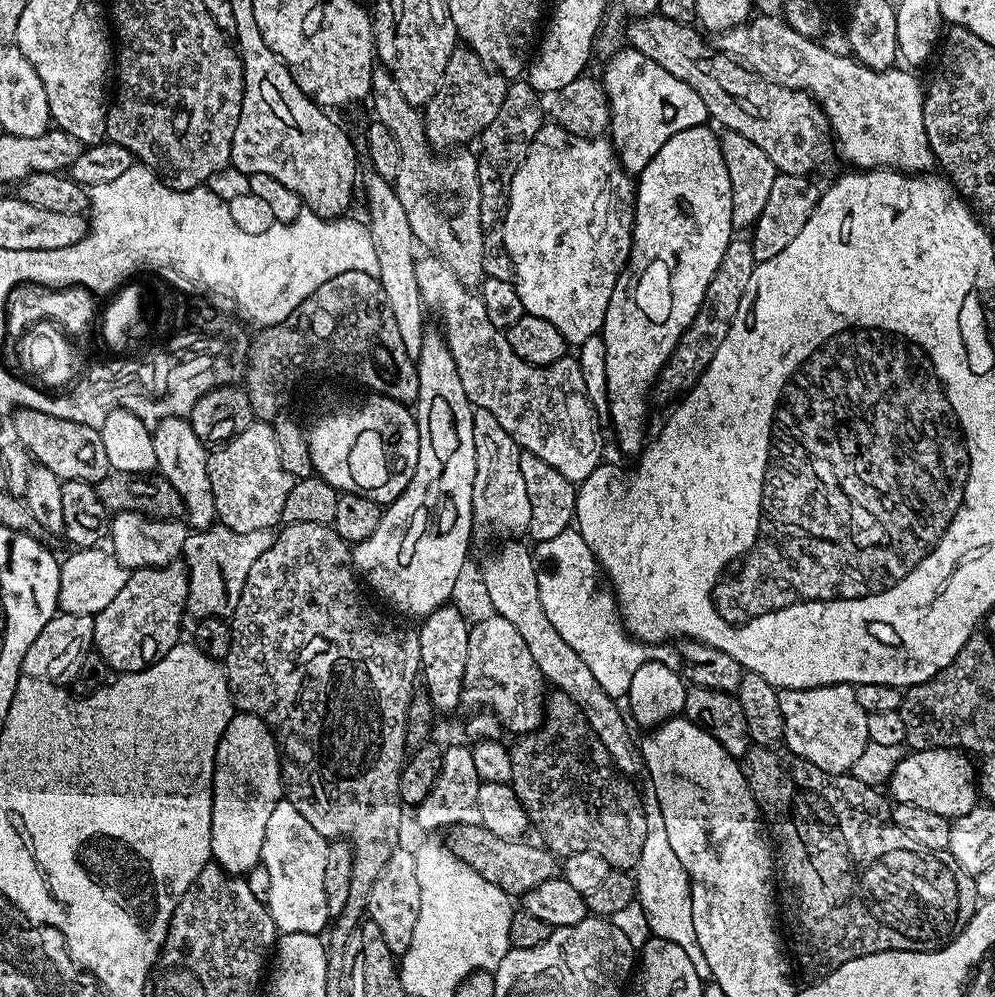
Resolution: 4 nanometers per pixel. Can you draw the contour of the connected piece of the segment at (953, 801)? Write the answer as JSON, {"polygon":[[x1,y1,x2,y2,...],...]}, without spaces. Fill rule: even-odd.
{"polygon":[[931,748,930,750,909,751,898,762,886,788,891,799,897,804,922,806,922,810,934,810,949,818,965,816,978,804,978,772,963,751,955,748]]}

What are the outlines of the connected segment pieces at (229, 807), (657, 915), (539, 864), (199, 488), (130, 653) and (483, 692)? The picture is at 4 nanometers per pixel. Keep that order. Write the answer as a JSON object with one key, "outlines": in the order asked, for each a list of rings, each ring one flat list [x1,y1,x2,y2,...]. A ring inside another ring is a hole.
{"outlines":[[[237,711,235,715,233,715,230,723,226,726,226,730,218,742,218,750,216,751,216,769,214,770,214,778,212,779,212,821,210,822,212,860,219,864,220,867,226,869,231,876,239,877,243,877,247,874,255,864,261,863,262,841,266,839,266,822,270,818,270,813,274,811,274,806,278,806,278,802,283,796,284,779,280,773,280,747,276,744,276,737,273,736,272,731,268,729,266,722,262,722,262,718,258,718,249,712]],[[651,782,642,788,644,816,647,818,646,843,642,846,642,858,634,869,635,893,637,903,640,903,646,913,648,931,652,936,660,937,664,941,674,942,681,946,693,963,700,980,709,981,712,977,706,956,702,952,694,931,692,886,685,867,679,862,671,849,669,838,666,836,662,822,661,807,658,806,657,791]],[[483,824,457,825,449,831,446,837,448,849,470,870,482,874,486,882,494,882,494,886,508,893,509,897,520,898,525,892,534,890,534,886,542,886,542,882,555,880,561,875,561,861,554,853,539,843,524,844,515,840,498,838,498,834,490,834]],[[171,416,159,421,151,429,154,442,156,467,159,475,178,490,184,499,184,516,193,529,203,530,217,523,214,494,210,486,210,470,208,469,209,449,194,434,191,419,183,416]],[[173,562,166,568,138,568,129,571,126,586,118,590,114,602,106,606,94,618,94,638,92,647,116,674,141,672,142,669,157,664,176,644,181,643,180,627,186,621,188,607,188,569,183,563]],[[488,614,485,620,469,627,464,687,463,703,469,704,472,710,487,706,509,733,531,734,544,722,544,675,538,670,538,662,534,662,534,654,530,654,522,634,518,634,518,630,514,630,506,618]]]}

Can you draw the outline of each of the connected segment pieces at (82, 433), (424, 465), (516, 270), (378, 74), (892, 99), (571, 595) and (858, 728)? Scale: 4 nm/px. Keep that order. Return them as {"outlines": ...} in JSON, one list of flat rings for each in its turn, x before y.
{"outlines":[[[29,408,15,409,10,419,16,431,15,443,27,449,39,467,53,472,61,482,77,480,96,485,113,471,99,428,91,428,82,422,70,422,66,418,54,418,54,414,42,414,42,410]],[[425,331,416,373,418,398,414,405,414,415,420,445,414,478,410,478,410,486,402,490,400,497,384,508,378,530,374,530,370,538,352,548,352,563,361,581,376,580,372,588,386,603,393,604,398,611,408,616,423,618,453,599,452,591,460,580,460,571,468,556,468,543,474,536,472,495,477,455,474,450,472,421,474,406,466,398,466,390,462,390,462,378,458,378,458,366,454,366,454,358,444,340,443,331]],[[545,122,538,130,534,142,530,142,530,150,526,158,518,166,518,170,507,181,508,209,504,212,502,227,504,230,504,245,510,254,513,264,513,277,518,297,522,300,525,313,535,318,544,318,550,322,572,346,586,342,586,338,597,335,603,329,606,318,606,306,610,306,610,294,614,294,614,282,618,282,628,258,632,254,632,228,636,225,636,184,633,177,624,171,620,160,616,157,616,149,608,138,593,138,570,134,559,122]],[[383,66,373,67,372,90,370,93,370,105,376,111,375,119,384,123,396,136,400,144,401,165,398,166,398,174,394,181,396,197,402,202,402,210,406,210,406,219,410,221,410,230,422,234,422,240,429,244,431,251,458,274,458,282,469,286,480,286,486,277,483,272,482,250,484,249,484,196,480,193,480,164,476,156,468,150,456,150,451,154,441,154,433,148,431,142,424,133,424,118,421,109,417,105,406,102,402,98,402,90,394,82,394,78]],[[756,14,751,17,747,22,740,24,737,28,728,28,725,32,719,33,715,37,715,47,719,48,721,52,725,52,727,56,733,56,739,60,741,64,752,69,753,72,759,72,760,75,765,76,766,79,774,81,775,84,785,84,788,88,799,88,802,92,807,92,809,96,813,97,820,109,824,113,824,117,828,120,828,126,831,135,834,137,835,143,838,145,838,152,841,152,846,159,850,160,857,169,867,170,870,168,891,168,907,172,909,174,924,174,929,171,928,167,933,167,934,157,928,139,926,138,926,122,924,121,924,90,925,85,920,84,908,72,903,72,903,67,893,66,887,68,885,72,876,72,873,68,867,68,866,65,860,63,859,60,853,58,851,55,845,54,843,56,840,52,831,52,828,48,823,48,822,45,816,44,817,42,811,36,803,36,798,34,798,30,794,30,790,25,785,22,779,15,766,16,763,14]],[[575,527,562,530,562,534,535,545,534,559,538,565,538,590,542,610,550,618,550,626,566,638,566,646,590,666,590,674,598,678,598,686,613,698,627,697,630,681,638,666,655,660,658,648,655,644,633,638,620,614,616,594,607,583,602,582,602,573,596,556,586,546,582,534]],[[827,684,821,688,781,688,778,706,782,706,784,739,787,751,801,756,806,762,833,774,851,773,854,762,870,743,867,718,855,698,856,689,850,684]]]}

